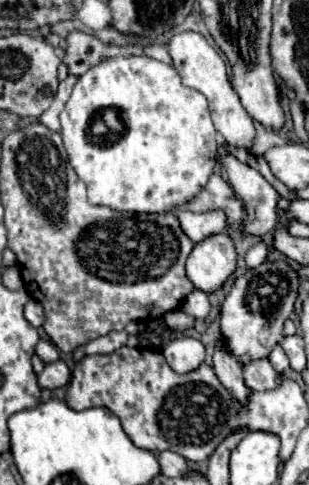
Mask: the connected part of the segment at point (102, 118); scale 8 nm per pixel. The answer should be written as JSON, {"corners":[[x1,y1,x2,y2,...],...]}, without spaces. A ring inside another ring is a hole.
{"corners":[[114,57,114,59,102,61,98,67,80,75,64,111,60,113,60,123,62,123,60,133,62,133,66,153,68,153,68,161,74,167,80,181,84,181,84,185,88,189,88,201,92,205,104,205,104,207,110,207,114,211,166,215,166,213,176,211,180,205,192,201,206,187,206,183,208,183,208,179,210,179,210,175,214,173,214,167,216,167,216,129,214,129,212,119,210,119,206,97,202,93,198,93,196,89,188,89,182,83,182,79,180,79,180,75,176,73,174,67,164,65,164,63,150,59,150,57,128,57,128,59,126,57]]}

